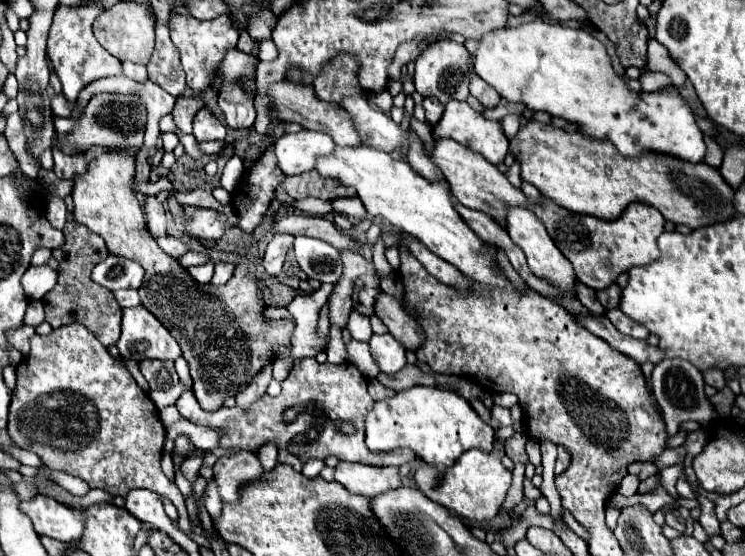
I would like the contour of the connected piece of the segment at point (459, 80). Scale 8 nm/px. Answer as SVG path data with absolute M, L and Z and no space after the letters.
M441 39L431 43L415 61L415 89L423 97L437 97L443 105L449 103L453 97L445 89L469 89L469 75L467 75L467 59L469 53L465 45L459 45L451 39Z

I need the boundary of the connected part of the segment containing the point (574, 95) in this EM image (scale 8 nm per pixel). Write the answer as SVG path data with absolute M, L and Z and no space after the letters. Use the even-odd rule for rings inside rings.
M531 21L517 27L493 29L479 39L475 53L475 73L487 81L497 93L513 103L525 103L529 109L547 111L555 117L563 117L569 123L577 123L583 135L595 139L609 139L625 155L639 155L643 151L663 151L679 159L701 163L705 157L703 133L693 119L693 111L677 91L655 91L655 93L633 93L611 67L611 59L599 39L583 29L561 27L559 23Z

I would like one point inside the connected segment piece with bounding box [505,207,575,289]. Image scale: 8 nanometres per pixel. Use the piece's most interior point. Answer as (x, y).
(525, 230)

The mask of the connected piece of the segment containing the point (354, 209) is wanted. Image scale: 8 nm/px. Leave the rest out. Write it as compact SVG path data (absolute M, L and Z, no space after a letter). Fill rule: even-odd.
M355 197L355 199L335 199L333 203L333 211L341 213L341 215L356 217L356 213L366 213L365 205Z

